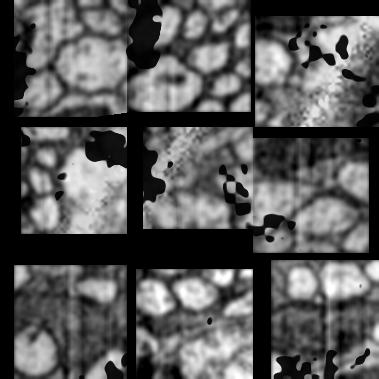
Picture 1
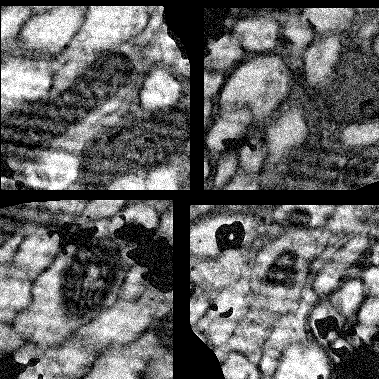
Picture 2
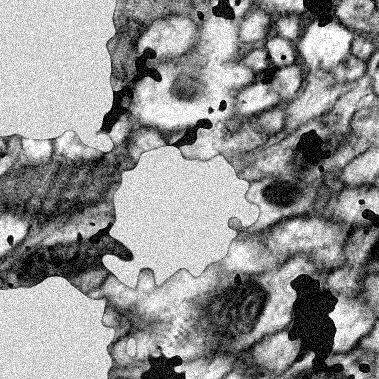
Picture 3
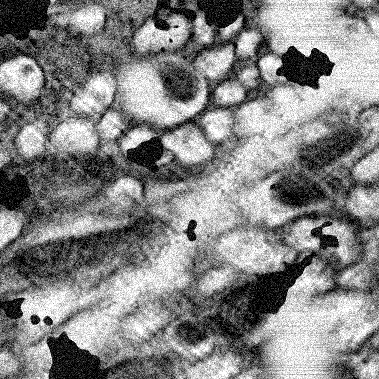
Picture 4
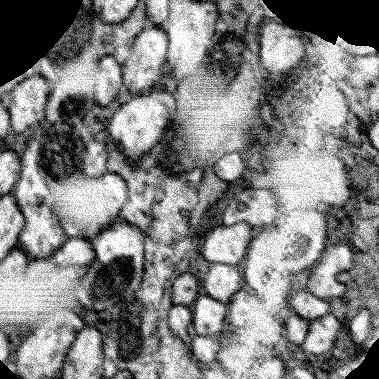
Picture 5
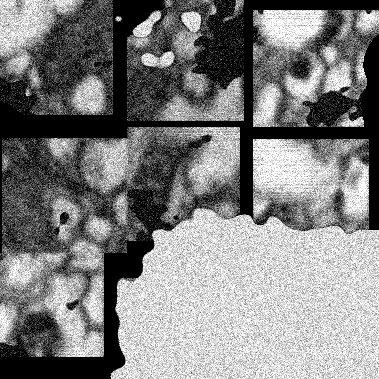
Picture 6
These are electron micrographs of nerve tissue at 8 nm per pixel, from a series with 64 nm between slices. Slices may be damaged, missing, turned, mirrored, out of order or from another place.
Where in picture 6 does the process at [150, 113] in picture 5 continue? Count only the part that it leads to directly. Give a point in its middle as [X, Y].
[219, 166]

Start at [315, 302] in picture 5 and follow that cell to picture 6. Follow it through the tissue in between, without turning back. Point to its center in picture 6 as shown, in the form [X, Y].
[198, 84]

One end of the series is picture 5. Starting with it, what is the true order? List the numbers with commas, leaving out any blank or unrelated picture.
5, 4, 3, 1, 2, 6

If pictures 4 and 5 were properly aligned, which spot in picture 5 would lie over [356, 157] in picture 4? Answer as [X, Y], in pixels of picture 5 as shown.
[105, 338]

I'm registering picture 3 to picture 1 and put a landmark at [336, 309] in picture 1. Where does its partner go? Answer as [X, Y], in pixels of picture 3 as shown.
[70, 174]

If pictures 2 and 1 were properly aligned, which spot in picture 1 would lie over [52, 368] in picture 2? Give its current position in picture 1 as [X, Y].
[190, 217]

